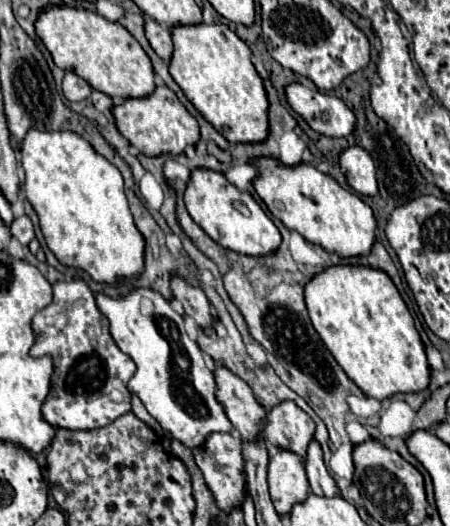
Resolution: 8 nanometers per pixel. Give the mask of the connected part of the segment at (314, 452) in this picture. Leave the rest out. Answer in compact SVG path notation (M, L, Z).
M315 440L307 448L305 470L307 470L307 478L309 478L309 486L311 486L313 494L323 494L327 498L333 498L335 494L339 494L337 482L329 474L327 466L323 462L323 452Z

